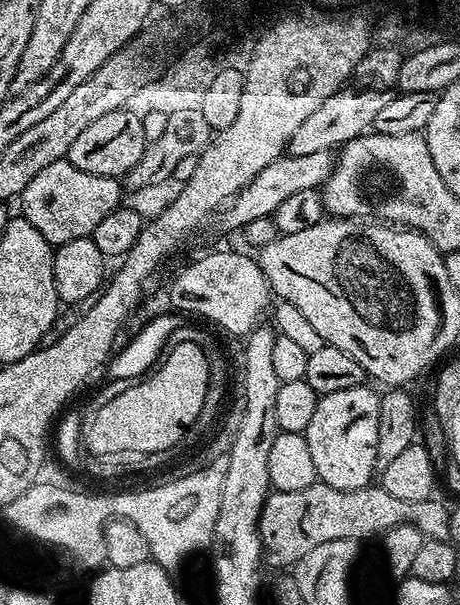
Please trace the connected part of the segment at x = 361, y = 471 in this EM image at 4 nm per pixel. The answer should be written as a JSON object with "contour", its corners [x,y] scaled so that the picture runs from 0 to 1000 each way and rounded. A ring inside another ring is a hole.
{"contour":[[[791,635],[776,641],[750,641],[741,648],[715,648],[700,653],[689,668],[689,681],[680,681],[680,694],[672,694],[672,707],[663,714],[672,749],[680,752],[680,774],[689,774],[689,792],[709,803],[743,810],[774,810],[809,802],[820,783],[820,701],[824,699],[826,653],[813,651]]]}

